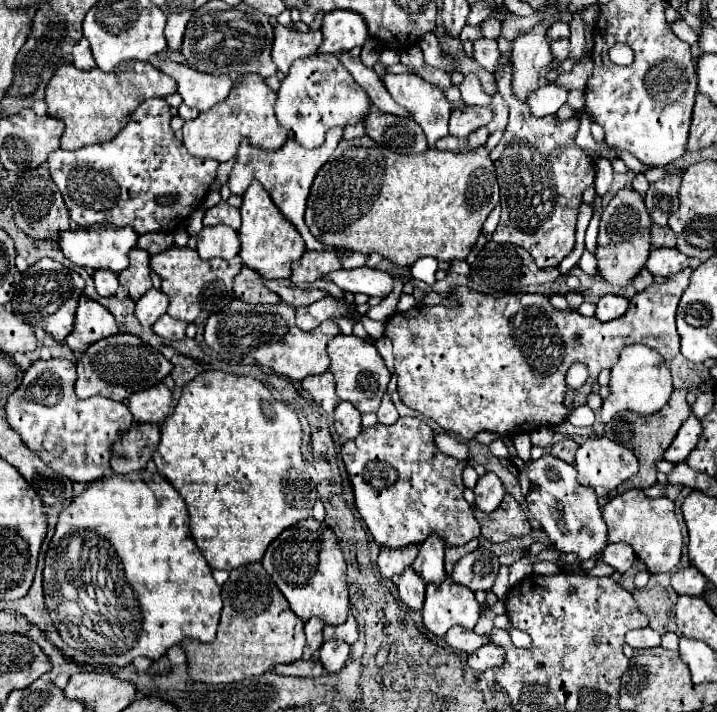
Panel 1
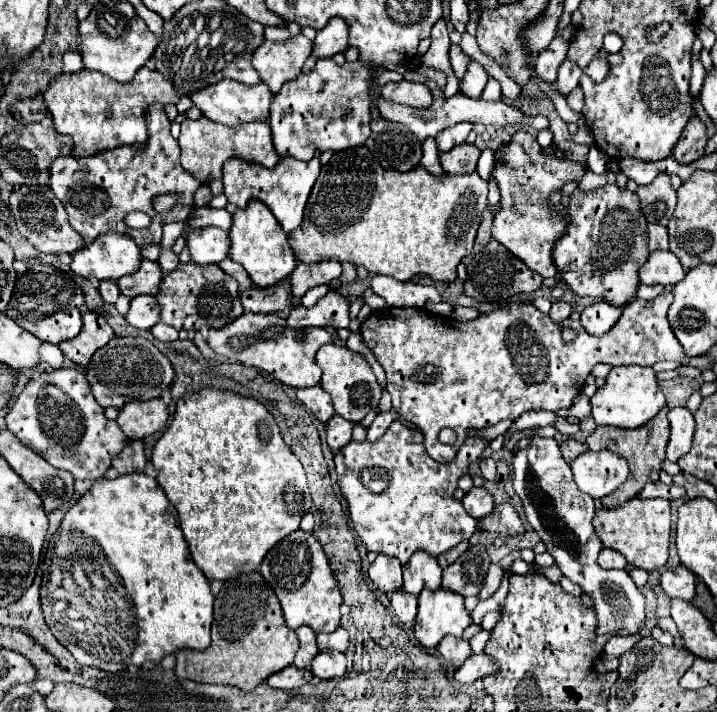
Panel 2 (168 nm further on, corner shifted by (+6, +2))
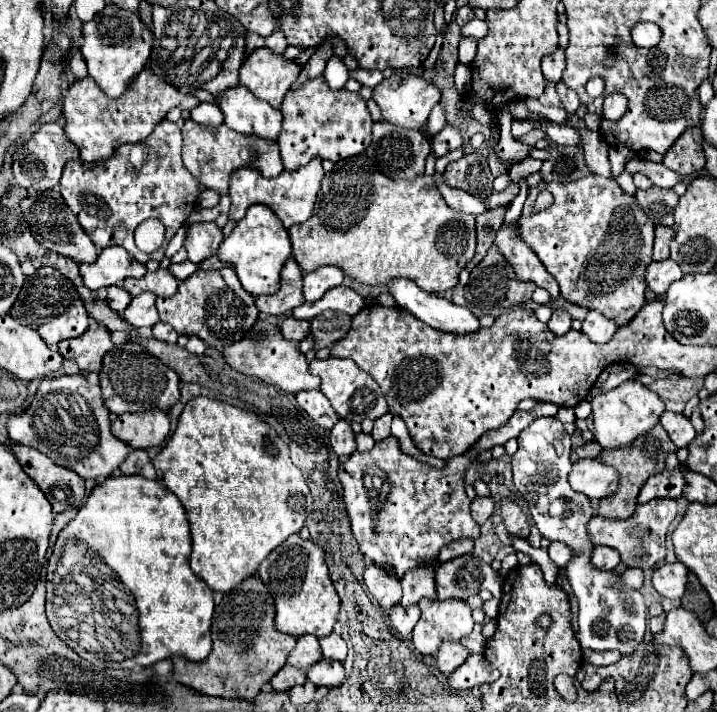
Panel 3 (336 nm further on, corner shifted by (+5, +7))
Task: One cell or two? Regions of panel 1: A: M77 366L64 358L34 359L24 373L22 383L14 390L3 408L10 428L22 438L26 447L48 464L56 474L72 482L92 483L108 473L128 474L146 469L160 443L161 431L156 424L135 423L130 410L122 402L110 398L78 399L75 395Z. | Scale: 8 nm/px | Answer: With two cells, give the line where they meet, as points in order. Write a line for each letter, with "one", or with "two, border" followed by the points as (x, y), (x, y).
A: two, border (134, 422), (131, 428), (111, 446), (109, 463), (112, 471)

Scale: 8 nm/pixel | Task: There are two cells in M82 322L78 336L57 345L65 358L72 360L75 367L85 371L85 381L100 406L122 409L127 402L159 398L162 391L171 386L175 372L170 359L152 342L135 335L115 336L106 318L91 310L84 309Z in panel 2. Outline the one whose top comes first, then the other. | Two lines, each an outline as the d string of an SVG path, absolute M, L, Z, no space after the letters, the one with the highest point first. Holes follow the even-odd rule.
M84 309L82 322L82 329L78 336L57 345L65 358L72 360L75 367L84 370L94 352L101 346L106 346L107 342L115 336L115 332L104 316L91 310Z
M114 336L106 346L101 346L88 363L85 381L100 406L122 409L127 402L148 401L162 396L162 391L171 386L175 378L170 359L152 342L143 337Z

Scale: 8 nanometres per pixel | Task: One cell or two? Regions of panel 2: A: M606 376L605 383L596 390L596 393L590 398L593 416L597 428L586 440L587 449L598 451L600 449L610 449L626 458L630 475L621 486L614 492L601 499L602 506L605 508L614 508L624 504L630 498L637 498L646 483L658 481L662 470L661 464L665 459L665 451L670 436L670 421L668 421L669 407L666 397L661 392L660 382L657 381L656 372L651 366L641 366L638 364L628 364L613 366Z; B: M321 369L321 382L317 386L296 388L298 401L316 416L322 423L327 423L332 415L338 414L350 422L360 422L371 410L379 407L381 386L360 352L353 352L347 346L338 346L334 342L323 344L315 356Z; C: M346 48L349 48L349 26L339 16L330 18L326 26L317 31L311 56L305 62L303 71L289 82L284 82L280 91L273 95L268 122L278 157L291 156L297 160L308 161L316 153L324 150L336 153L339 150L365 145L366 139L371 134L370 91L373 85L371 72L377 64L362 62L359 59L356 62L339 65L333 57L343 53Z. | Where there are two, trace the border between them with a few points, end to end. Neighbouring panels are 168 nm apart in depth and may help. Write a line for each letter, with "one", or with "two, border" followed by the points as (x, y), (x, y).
A: two, border (666, 405), (644, 425), (634, 428), (618, 427), (616, 425), (597, 426)
B: two, border (320, 383), (321, 387), (331, 398), (335, 413)
C: two, border (332, 58), (321, 57), (308, 70), (303, 71)

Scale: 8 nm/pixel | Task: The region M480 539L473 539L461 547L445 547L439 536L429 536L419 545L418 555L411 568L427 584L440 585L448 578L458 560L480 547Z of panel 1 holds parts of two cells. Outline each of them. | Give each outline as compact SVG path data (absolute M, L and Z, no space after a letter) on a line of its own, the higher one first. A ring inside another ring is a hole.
M429 536L419 545L411 568L427 584L440 585L448 575L445 570L445 543L439 536Z
M473 539L461 547L445 547L445 570L448 577L451 575L458 560L461 560L466 554L481 548L480 542L480 539Z

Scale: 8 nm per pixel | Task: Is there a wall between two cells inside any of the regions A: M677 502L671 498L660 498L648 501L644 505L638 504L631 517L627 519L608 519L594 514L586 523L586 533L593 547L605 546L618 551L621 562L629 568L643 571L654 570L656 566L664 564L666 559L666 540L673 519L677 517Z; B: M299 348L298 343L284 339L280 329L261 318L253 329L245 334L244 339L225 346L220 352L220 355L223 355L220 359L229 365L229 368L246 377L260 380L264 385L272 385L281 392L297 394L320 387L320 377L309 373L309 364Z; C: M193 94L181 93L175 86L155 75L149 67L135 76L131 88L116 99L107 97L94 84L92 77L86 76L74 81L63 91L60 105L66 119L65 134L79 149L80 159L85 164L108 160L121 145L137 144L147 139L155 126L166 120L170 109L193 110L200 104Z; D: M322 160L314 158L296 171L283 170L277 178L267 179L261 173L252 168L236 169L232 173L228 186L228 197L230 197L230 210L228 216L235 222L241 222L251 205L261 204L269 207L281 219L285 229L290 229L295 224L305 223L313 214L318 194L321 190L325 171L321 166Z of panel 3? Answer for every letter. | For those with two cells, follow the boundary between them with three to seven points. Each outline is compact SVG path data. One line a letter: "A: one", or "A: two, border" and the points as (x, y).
A: one
B: one
C: one
D: one

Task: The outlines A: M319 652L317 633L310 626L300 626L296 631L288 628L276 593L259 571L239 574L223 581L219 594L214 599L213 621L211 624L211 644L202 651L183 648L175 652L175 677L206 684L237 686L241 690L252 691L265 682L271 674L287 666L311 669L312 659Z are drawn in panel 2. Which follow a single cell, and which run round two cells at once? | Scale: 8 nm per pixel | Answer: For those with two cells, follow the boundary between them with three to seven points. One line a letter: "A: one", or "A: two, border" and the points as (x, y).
A: two, border (296, 631), (298, 648), (292, 662), (293, 664)

